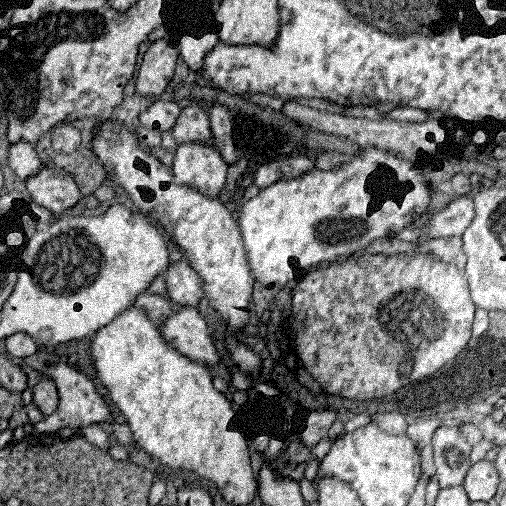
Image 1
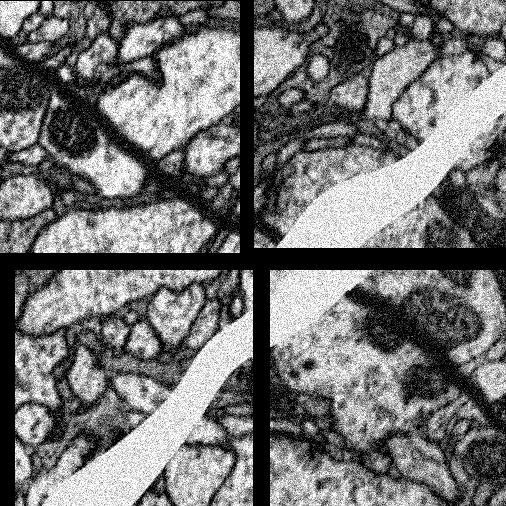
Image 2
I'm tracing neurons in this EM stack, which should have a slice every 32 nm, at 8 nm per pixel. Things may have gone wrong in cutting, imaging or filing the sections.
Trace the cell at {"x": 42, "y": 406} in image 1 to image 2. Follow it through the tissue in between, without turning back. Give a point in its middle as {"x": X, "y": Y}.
{"x": 102, "y": 48}

